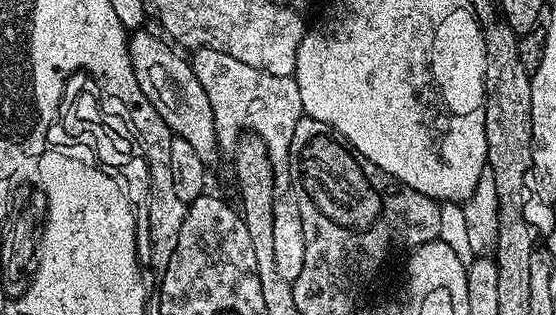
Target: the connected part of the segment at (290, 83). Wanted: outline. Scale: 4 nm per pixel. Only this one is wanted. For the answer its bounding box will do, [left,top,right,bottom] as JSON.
[191,47,305,282]

